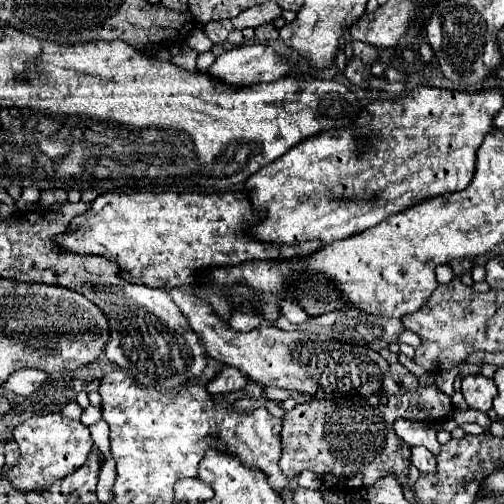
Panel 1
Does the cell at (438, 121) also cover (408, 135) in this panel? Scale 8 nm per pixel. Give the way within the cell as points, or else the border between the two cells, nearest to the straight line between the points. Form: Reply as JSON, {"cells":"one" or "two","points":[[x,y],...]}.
{"cells":"one","points":[[421,124]]}

